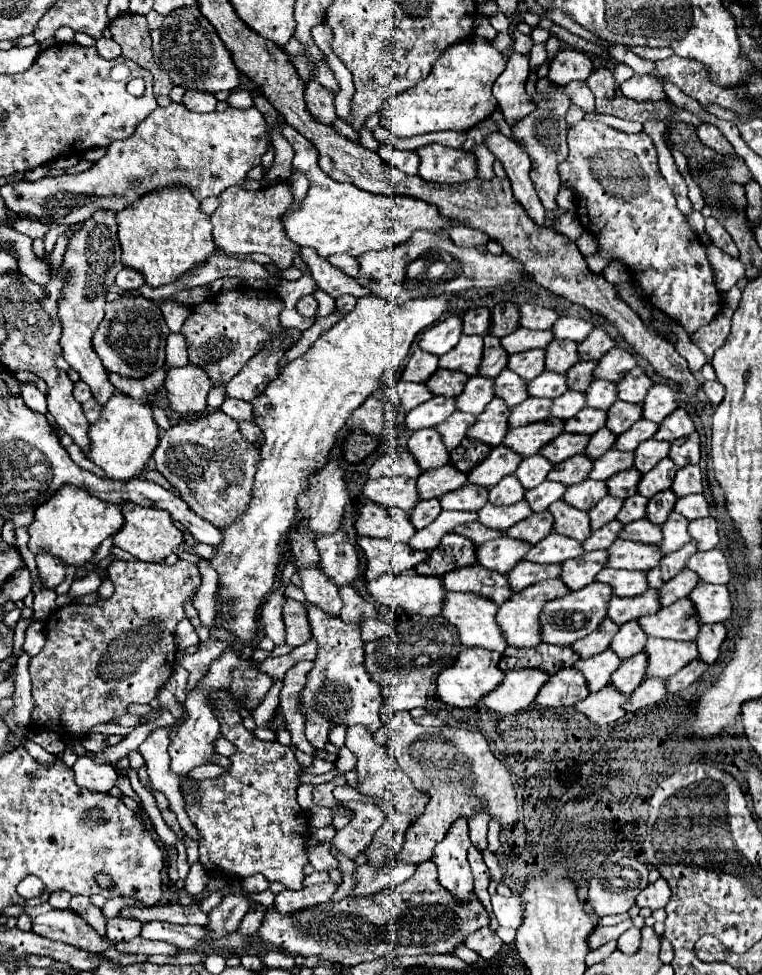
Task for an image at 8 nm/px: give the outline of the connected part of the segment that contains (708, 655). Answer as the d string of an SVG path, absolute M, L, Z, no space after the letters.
M721 623L703 625L703 629L699 631L699 637L695 639L699 649L699 659L707 661L709 665L715 663L721 653L721 643L725 641L725 637L727 637L727 629Z

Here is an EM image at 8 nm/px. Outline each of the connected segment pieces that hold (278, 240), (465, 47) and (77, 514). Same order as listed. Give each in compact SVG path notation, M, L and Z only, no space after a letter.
M287 181L267 185L259 191L245 191L241 189L241 185L233 185L231 189L225 189L219 195L219 199L221 203L211 215L213 239L217 249L223 249L227 253L243 253L243 255L263 253L271 257L277 269L285 271L291 267L291 259L293 259L293 253L297 251L297 245L287 239L281 223L287 207L293 203L293 193Z
M467 37L459 45L453 45L443 53L443 59L435 63L427 81L391 97L379 111L379 125L383 125L395 137L415 137L431 131L469 131L479 121L487 119L497 107L491 87L499 73L505 69L505 57L493 49L483 37Z
M63 485L59 487L45 503L35 509L35 521L29 525L29 543L27 547L39 553L53 553L65 561L65 565L73 563L87 563L101 541L117 533L123 525L121 507L117 503L101 501L99 497L91 495L89 489L77 485Z

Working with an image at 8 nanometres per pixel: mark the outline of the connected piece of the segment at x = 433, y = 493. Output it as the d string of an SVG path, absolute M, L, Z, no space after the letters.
M447 463L443 467L423 471L417 479L417 491L421 499L433 499L449 491L455 491L465 483L467 483L465 473L459 473L451 463Z

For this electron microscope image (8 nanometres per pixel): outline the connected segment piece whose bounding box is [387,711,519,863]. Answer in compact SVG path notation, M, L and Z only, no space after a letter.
M399 711L387 723L389 739L387 749L397 759L401 769L413 779L417 789L431 795L425 811L407 829L403 849L395 859L405 863L423 863L431 859L435 845L445 837L447 829L457 817L469 817L477 807L487 805L491 815L501 817L503 827L513 827L517 817L517 799L509 769L491 753L489 741L481 731L451 729L451 727L423 727L417 725L409 711Z

